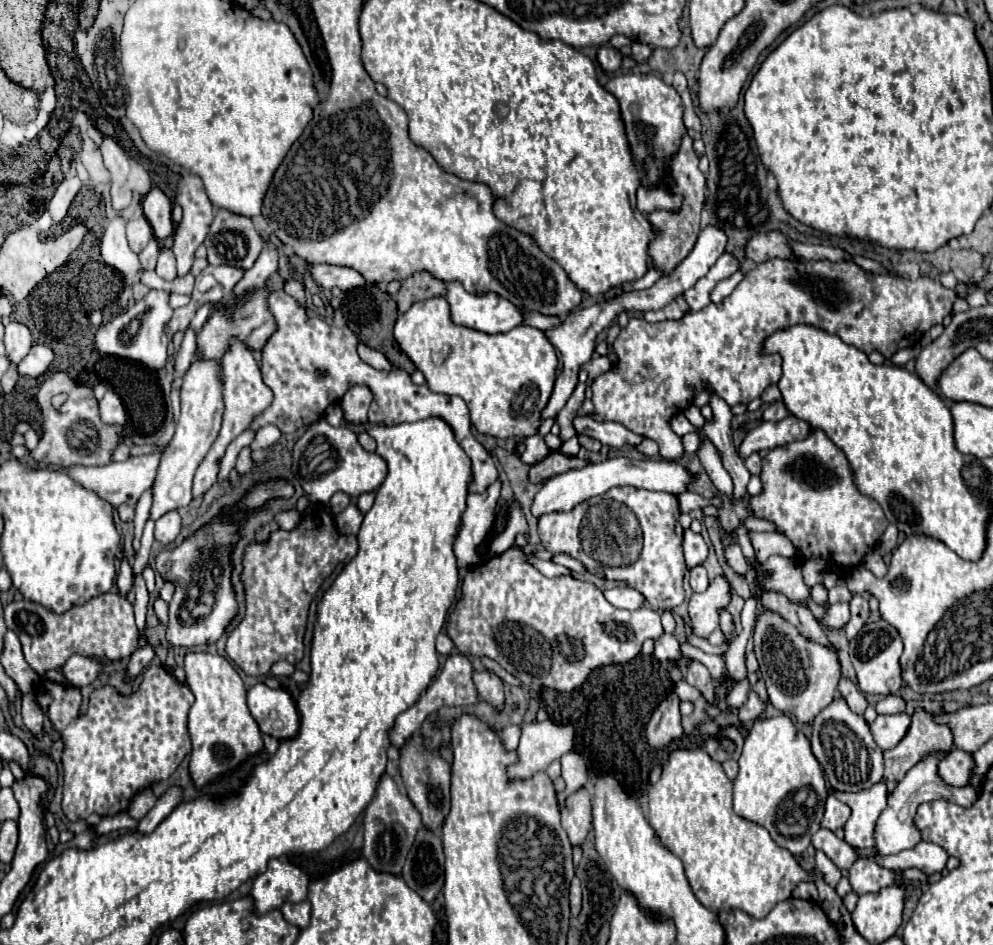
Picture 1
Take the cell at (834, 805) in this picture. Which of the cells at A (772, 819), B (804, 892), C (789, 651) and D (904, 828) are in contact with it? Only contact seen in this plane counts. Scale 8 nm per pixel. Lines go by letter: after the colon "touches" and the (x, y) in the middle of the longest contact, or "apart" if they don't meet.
A: touches (823, 811)
B: apart
C: apart
D: apart

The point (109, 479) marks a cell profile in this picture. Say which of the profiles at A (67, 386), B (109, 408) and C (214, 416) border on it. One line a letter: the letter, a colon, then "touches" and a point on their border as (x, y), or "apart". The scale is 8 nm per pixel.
A: touches (89, 466)
B: apart
C: touches (158, 467)

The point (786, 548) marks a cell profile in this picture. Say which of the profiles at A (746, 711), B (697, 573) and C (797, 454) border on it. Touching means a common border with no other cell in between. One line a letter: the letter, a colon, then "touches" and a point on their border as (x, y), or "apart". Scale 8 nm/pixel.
A: apart
B: apart
C: touches (791, 542)

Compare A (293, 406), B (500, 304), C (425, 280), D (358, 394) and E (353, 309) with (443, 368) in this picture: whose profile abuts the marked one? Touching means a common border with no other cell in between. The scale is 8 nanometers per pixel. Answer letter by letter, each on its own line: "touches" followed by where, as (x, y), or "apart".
A: touches (448, 394)
B: touches (472, 327)
C: touches (420, 301)
D: apart
E: touches (399, 346)

